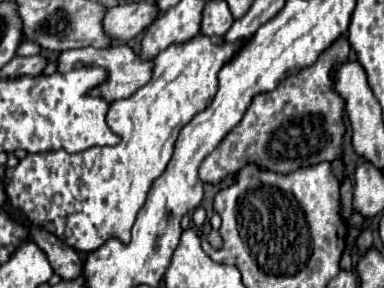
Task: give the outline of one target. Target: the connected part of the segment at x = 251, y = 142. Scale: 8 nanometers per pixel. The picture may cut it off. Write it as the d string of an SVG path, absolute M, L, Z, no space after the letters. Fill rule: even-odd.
M336 41L320 59L300 73L284 79L274 91L254 97L242 121L202 161L200 179L216 185L246 163L266 165L270 171L290 173L302 165L332 161L344 143L344 101L334 91L334 69L348 59L348 41Z

